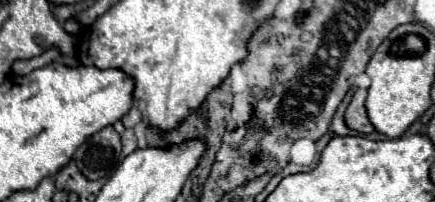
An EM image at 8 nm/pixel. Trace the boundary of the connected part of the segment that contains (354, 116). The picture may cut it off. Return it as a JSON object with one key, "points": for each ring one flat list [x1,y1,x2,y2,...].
{"points":[[357,89,351,105,347,107,345,123,347,123,347,127,351,127,359,133,373,133,375,127,369,121,369,115,367,115,367,109,365,109,365,99,367,99,367,89]]}

